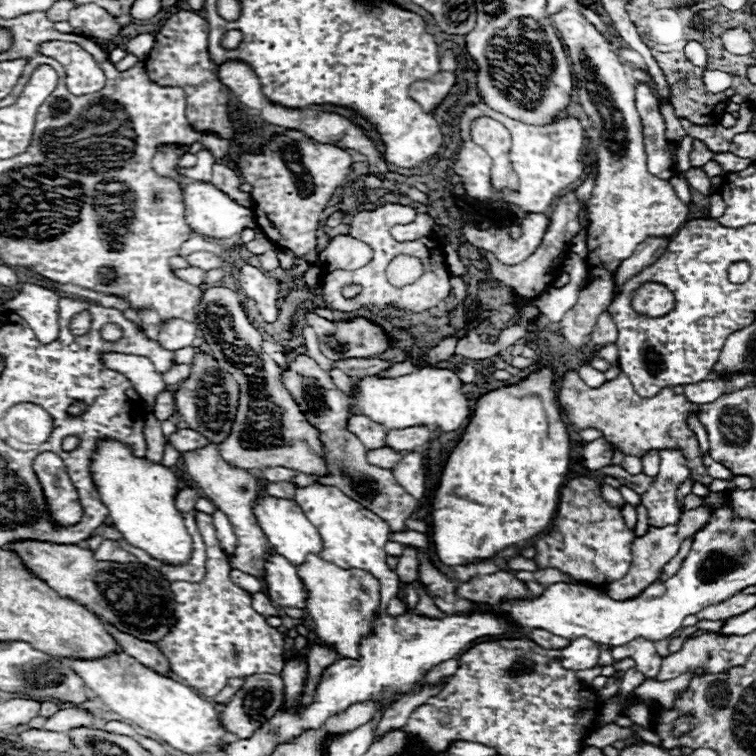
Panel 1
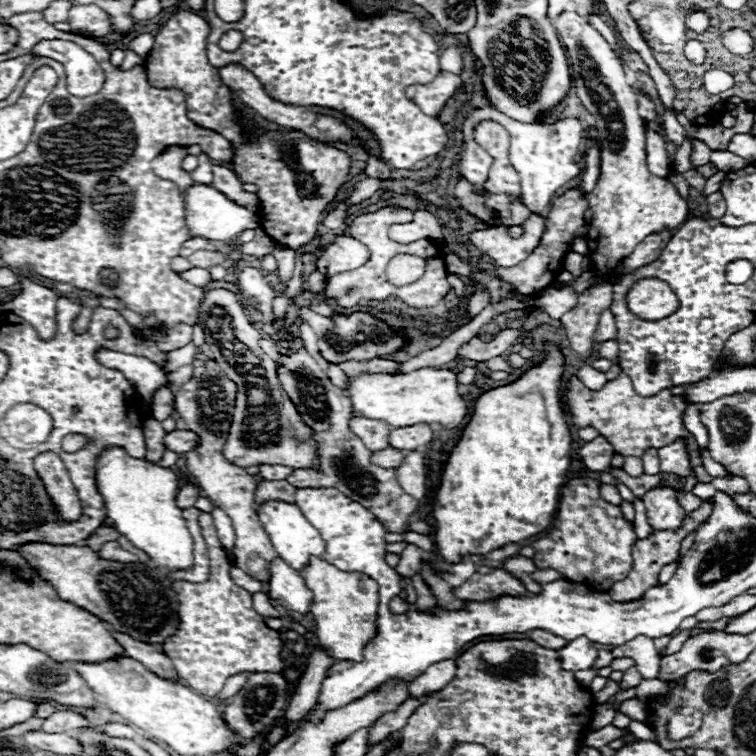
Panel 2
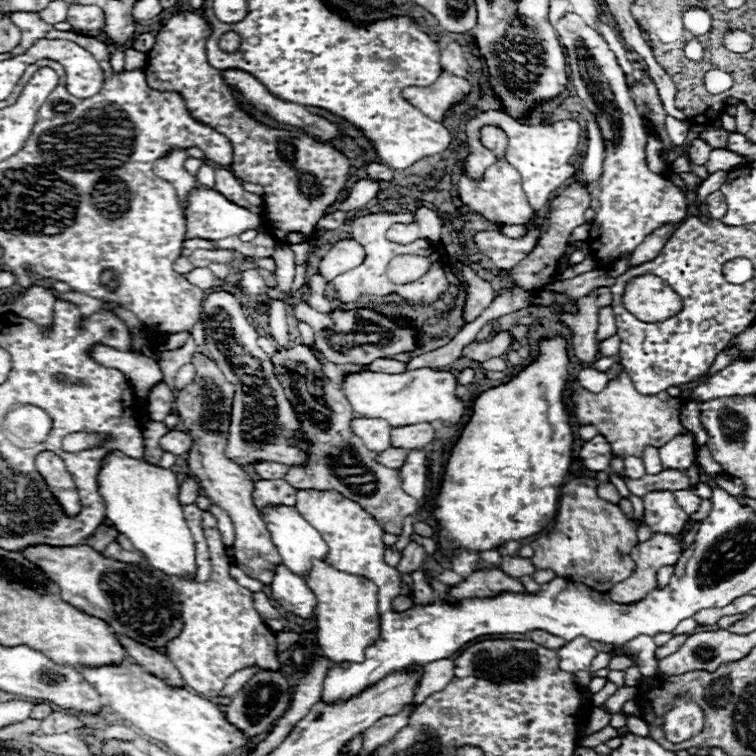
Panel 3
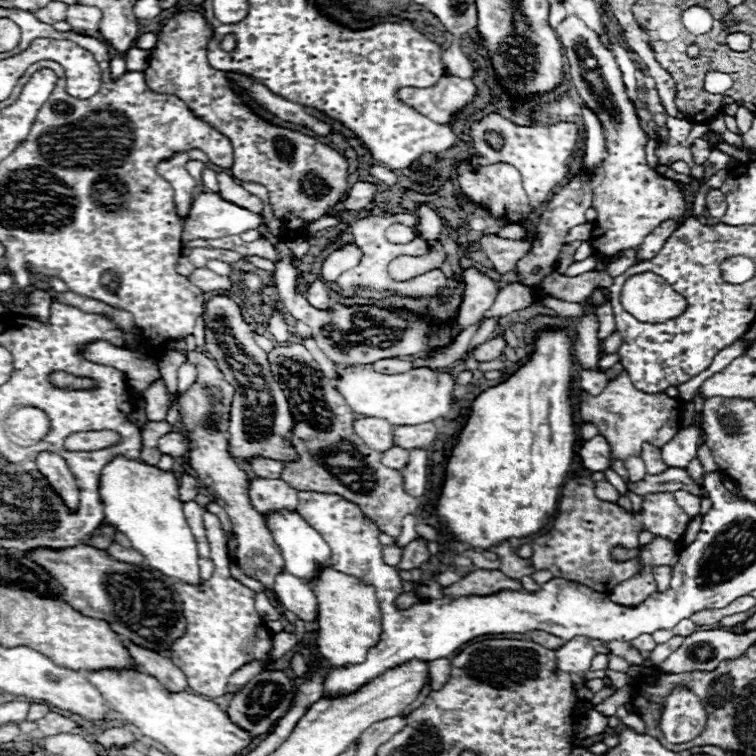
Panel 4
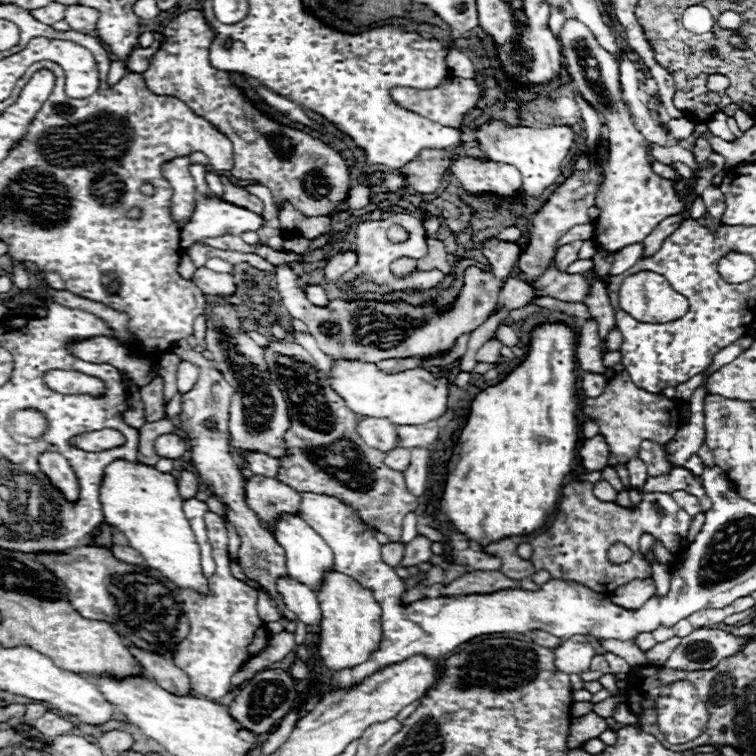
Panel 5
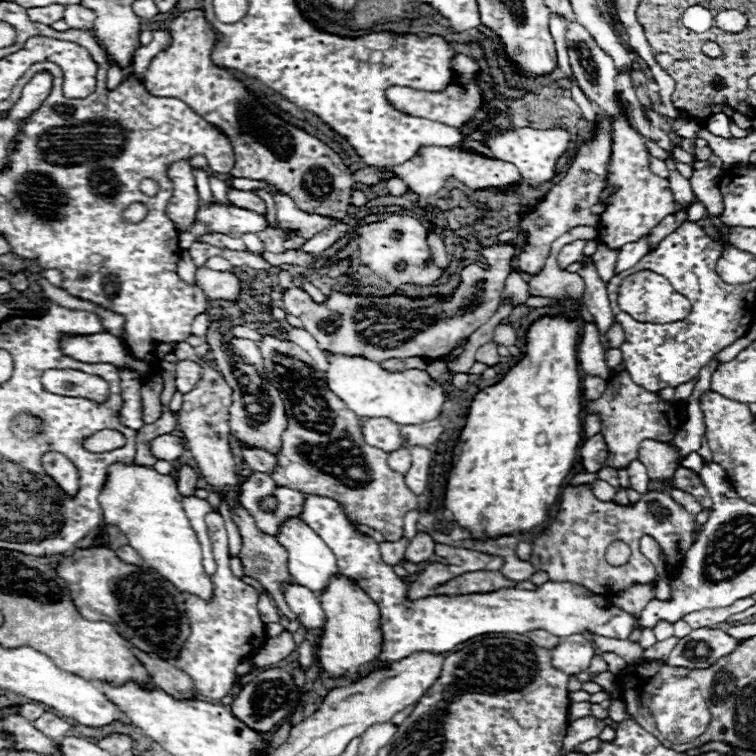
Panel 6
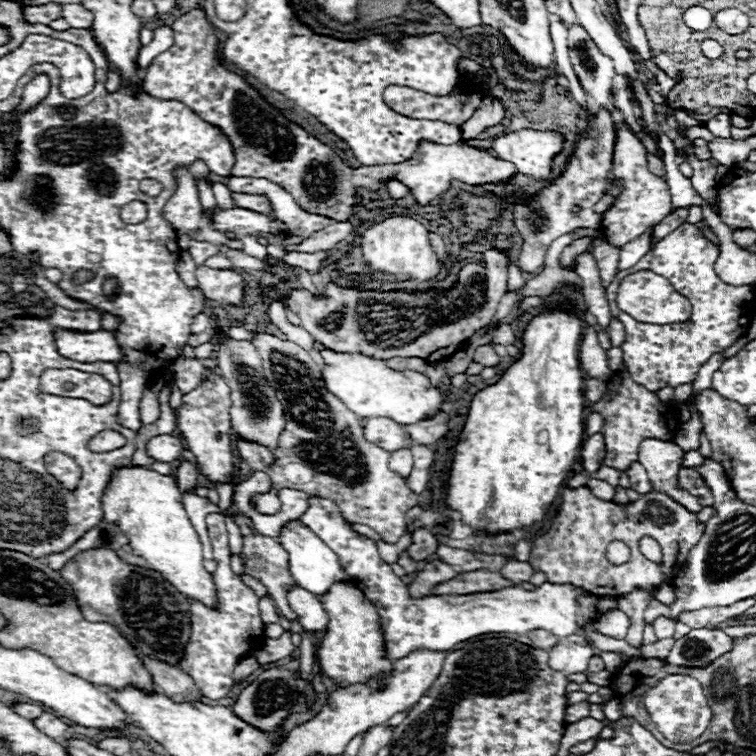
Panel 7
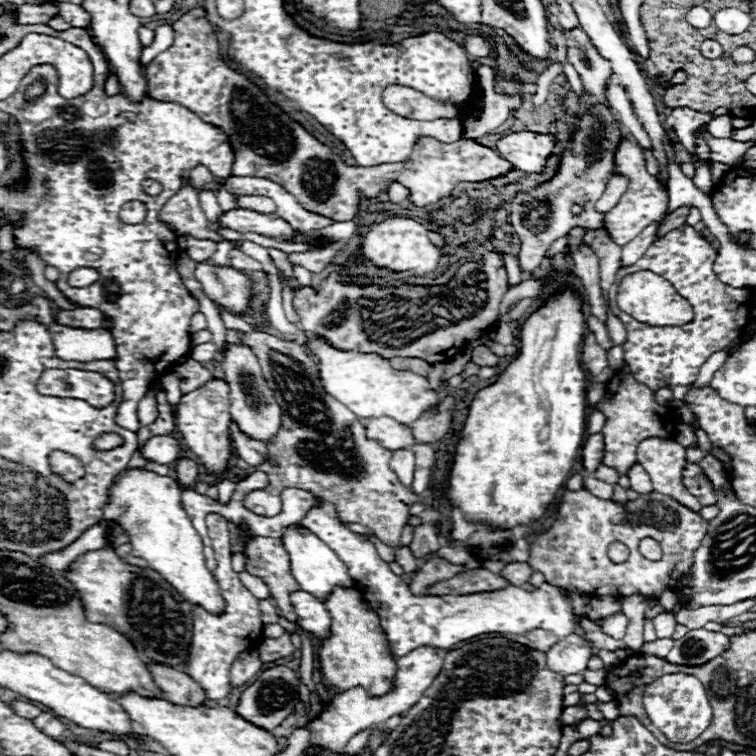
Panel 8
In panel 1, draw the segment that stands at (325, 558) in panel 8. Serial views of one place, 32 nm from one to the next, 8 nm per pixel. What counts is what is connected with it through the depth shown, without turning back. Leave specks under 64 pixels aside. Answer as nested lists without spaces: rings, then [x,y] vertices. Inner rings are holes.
[[[256,498],[254,500],[254,514],[262,528],[262,532],[268,536],[268,542],[280,552],[284,558],[288,558],[294,566],[302,564],[306,554],[318,554],[322,550],[322,540],[316,528],[308,522],[302,508],[294,500],[280,500],[280,498]]]

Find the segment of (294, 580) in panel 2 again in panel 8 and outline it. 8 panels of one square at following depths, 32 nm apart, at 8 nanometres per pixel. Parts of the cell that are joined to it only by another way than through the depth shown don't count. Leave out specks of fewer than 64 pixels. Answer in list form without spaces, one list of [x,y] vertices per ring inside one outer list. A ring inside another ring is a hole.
[[[296,590],[290,594],[294,612],[298,614],[298,624],[304,632],[314,634],[318,640],[326,640],[330,636],[330,616],[320,600],[304,590]]]

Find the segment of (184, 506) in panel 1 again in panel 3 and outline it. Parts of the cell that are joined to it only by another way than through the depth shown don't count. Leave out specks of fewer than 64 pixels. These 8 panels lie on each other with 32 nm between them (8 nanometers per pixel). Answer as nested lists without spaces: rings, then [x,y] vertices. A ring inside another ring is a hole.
[[[186,478],[184,482],[182,482],[182,486],[180,486],[180,494],[178,494],[178,502],[182,504],[182,506],[188,506],[188,504],[194,504],[194,500],[198,498],[198,494],[200,494],[200,486],[194,482],[194,480],[190,480],[190,478]]]

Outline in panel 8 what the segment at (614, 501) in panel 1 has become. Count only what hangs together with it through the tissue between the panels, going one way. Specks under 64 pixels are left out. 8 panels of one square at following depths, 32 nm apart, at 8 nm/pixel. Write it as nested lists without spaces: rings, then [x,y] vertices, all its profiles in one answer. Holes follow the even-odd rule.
[[[586,476],[586,478],[584,478],[584,488],[590,490],[594,496],[598,496],[598,498],[602,498],[602,500],[610,500],[612,494],[614,494],[612,484],[602,482],[602,480],[596,480],[596,478],[592,478],[592,476]]]

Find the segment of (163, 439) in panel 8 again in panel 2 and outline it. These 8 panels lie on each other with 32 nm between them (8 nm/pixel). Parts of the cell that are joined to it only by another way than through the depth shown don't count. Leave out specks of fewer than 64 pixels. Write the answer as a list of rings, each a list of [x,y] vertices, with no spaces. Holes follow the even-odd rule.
[[[174,430],[174,432],[166,434],[166,438],[164,438],[164,446],[178,454],[186,454],[192,448],[196,448],[198,444],[200,444],[200,438],[192,430]]]

